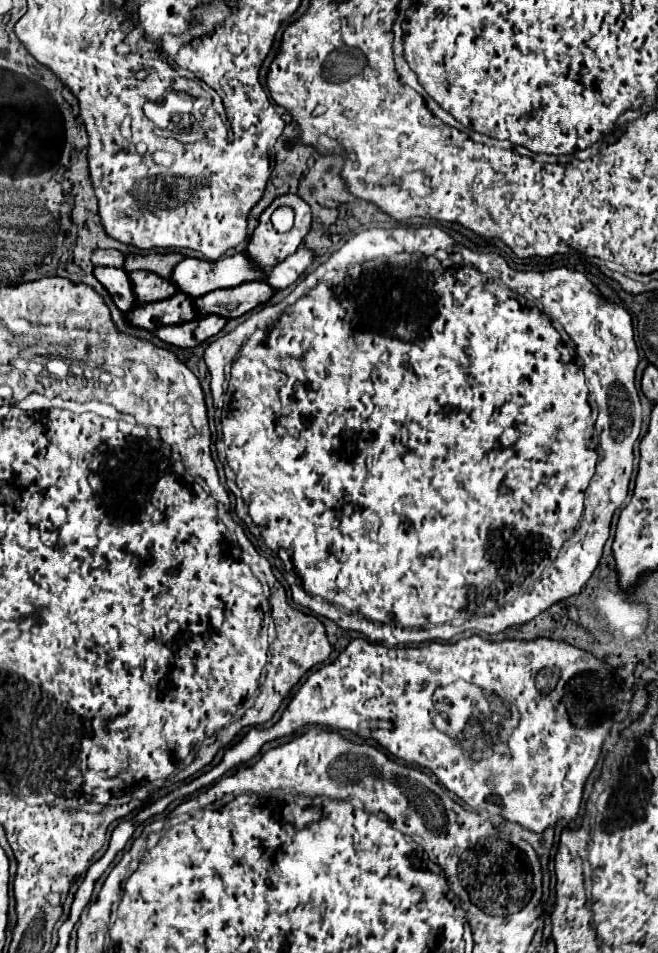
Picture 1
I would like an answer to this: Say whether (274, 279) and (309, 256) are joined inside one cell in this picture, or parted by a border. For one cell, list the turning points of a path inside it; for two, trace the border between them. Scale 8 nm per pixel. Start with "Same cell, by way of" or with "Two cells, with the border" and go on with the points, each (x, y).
Same cell, by way of (284, 269)

